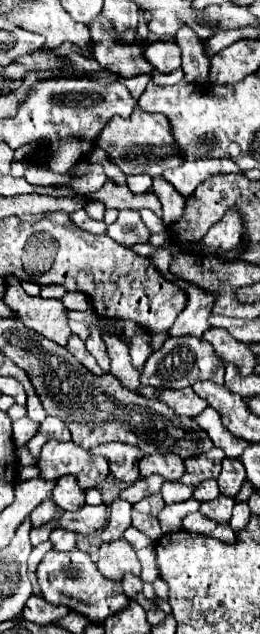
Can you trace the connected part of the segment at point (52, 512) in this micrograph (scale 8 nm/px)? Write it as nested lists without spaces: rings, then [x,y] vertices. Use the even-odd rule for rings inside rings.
[[[44,500],[42,504],[38,504],[34,510],[32,510],[32,514],[30,514],[30,520],[32,520],[32,526],[42,526],[42,524],[46,524],[46,522],[50,522],[50,520],[56,520],[56,518],[60,518],[60,514],[62,514],[62,510],[60,508],[56,508],[56,504],[52,502],[52,500]]]

